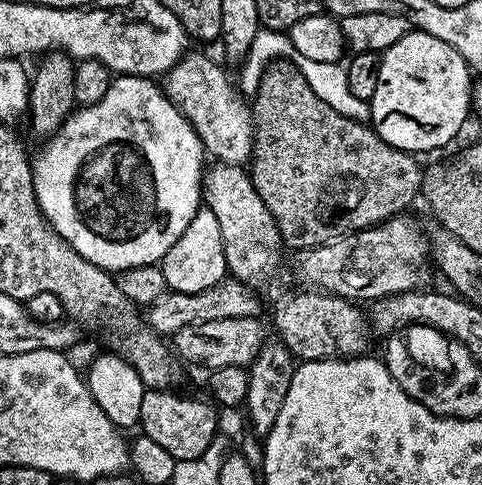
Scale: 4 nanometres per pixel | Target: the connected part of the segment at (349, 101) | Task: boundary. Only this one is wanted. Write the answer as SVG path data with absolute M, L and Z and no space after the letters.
M259 28L256 39L252 39L252 47L247 51L244 60L241 62L241 65L243 65L238 77L236 73L236 81L241 92L246 95L253 95L258 89L258 81L262 77L262 72L265 71L266 66L272 61L290 58L292 58L297 69L302 72L304 79L308 81L308 87L312 87L312 91L316 91L316 95L320 95L320 99L324 99L324 103L328 103L328 107L332 107L332 111L336 111L341 117L369 122L370 103L356 95L352 95L352 91L348 88L348 75L345 68L339 67L337 64L320 68L317 61L306 59L304 56L295 53L289 36L277 29Z

